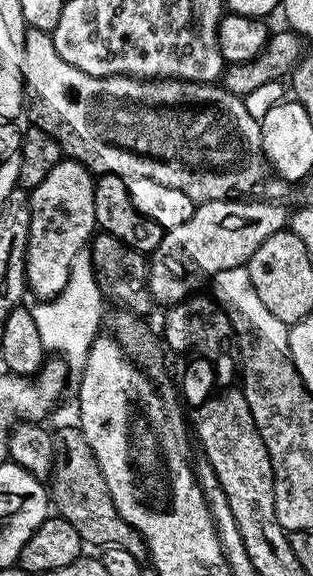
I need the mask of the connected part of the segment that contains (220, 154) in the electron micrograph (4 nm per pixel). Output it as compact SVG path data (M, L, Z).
M29 29L22 44L22 86L24 88L24 107L28 112L31 124L44 133L48 133L61 145L62 154L67 159L74 159L84 164L95 176L118 175L122 179L135 179L136 177L152 177L152 181L160 181L160 185L168 185L172 189L180 189L180 193L188 193L188 197L195 204L216 201L217 199L241 200L243 197L253 197L255 200L282 201L286 198L288 184L285 179L268 170L262 153L262 124L245 107L243 100L237 95L228 93L220 85L213 83L187 83L185 81L159 81L156 79L136 79L128 75L109 75L96 77L84 73L72 65L68 65L56 53L51 36L40 29Z

